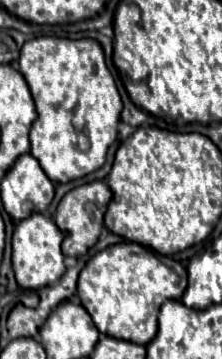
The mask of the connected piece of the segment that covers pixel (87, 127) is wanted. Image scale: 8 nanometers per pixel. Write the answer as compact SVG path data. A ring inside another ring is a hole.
M37 37L21 47L19 71L23 73L35 107L37 121L31 127L31 155L41 163L43 171L51 181L67 183L99 169L105 163L109 145L117 139L117 123L121 115L121 97L115 87L115 79L105 63L105 53L95 39L59 39L59 37Z

